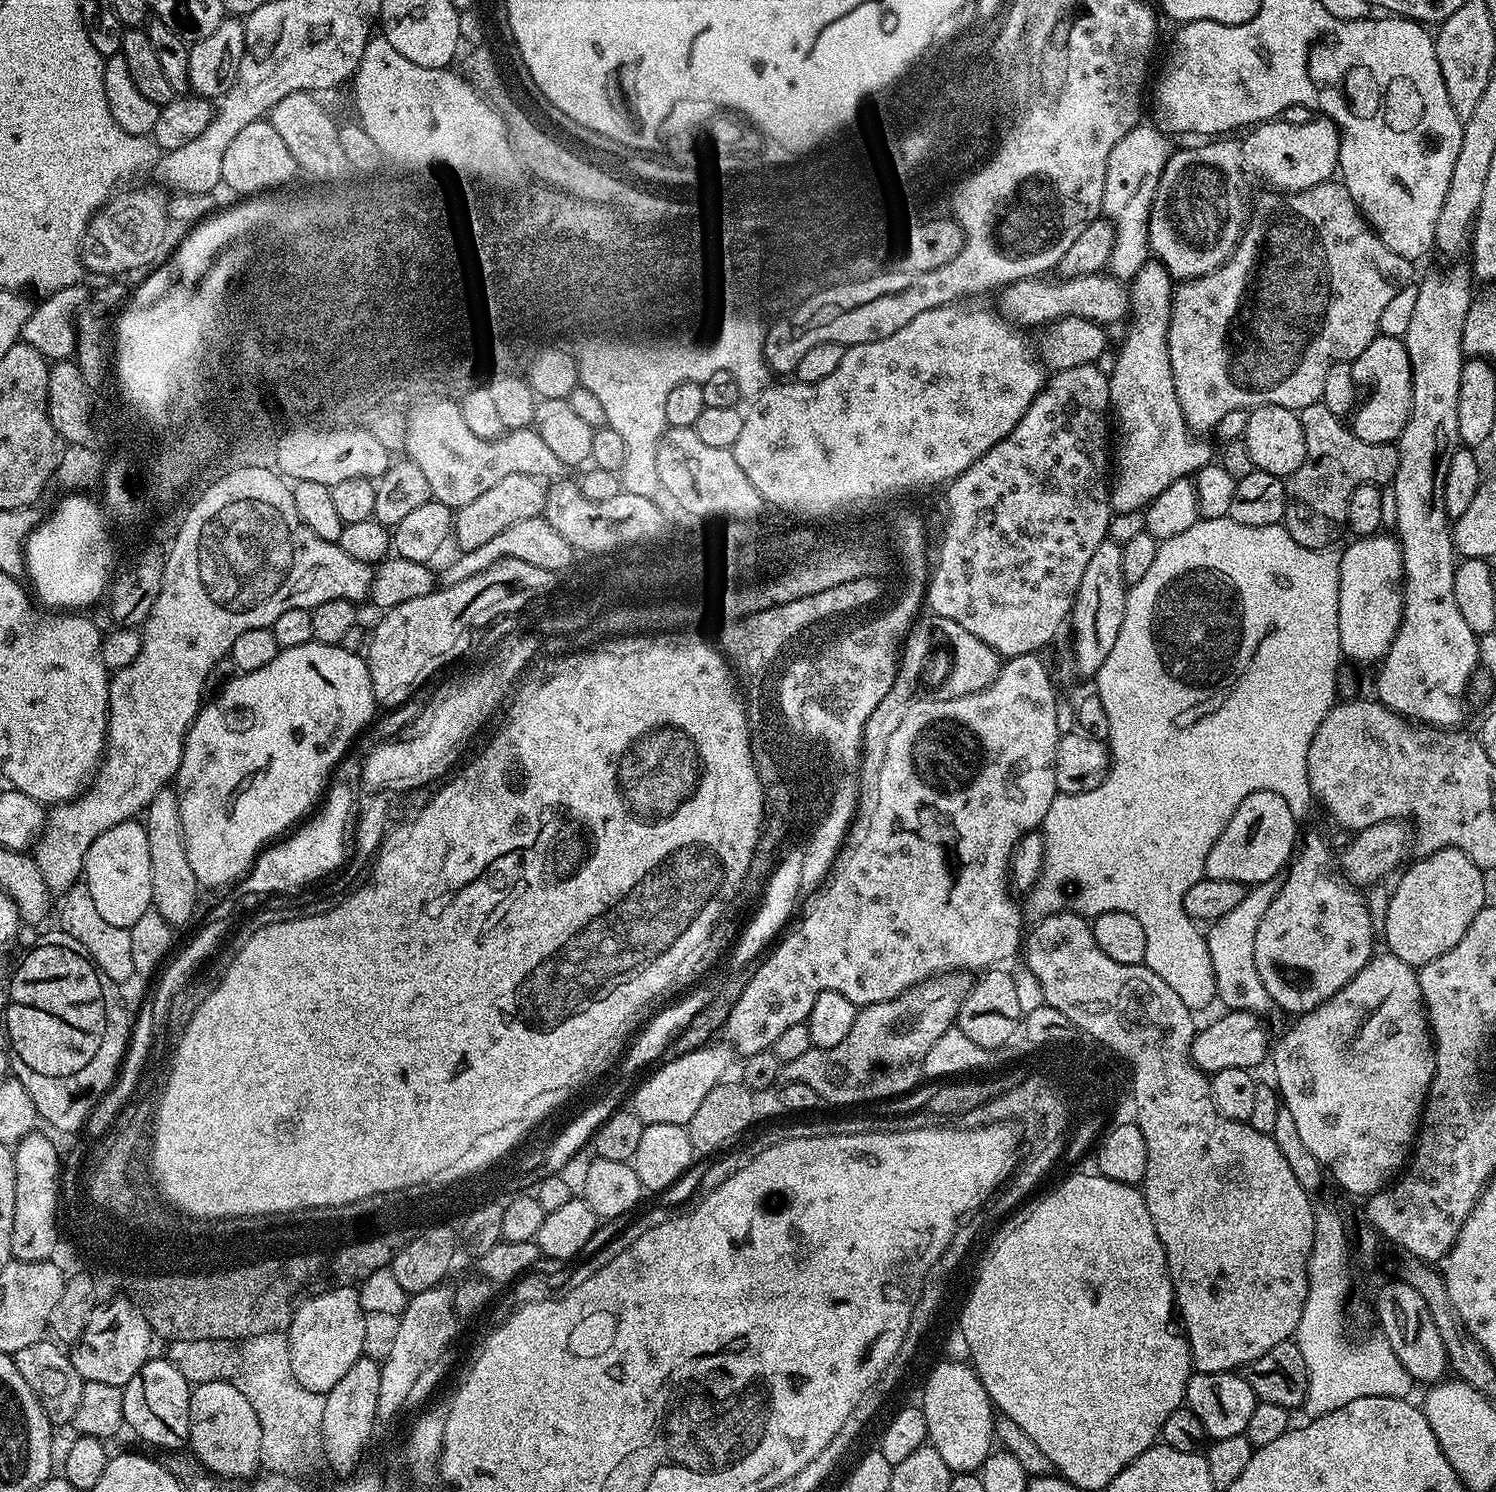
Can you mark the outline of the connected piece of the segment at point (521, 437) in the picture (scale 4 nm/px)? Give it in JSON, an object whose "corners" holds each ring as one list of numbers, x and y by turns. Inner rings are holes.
{"corners":[[432,398,427,402,417,403,411,411,407,413,404,425,403,451,407,459,422,466,422,474,426,474,426,482,430,482,432,499,442,502,447,508,455,510,466,506,466,502,474,502,478,494,490,490,490,486,502,482,502,478,507,478,510,474,526,474,537,478,545,478,544,476,560,478,563,477,560,475,566,472,566,465,550,451,550,446,546,446,546,442,542,442,535,427,513,428,505,431,496,439,487,440,478,437,466,426,460,405,455,399]]}

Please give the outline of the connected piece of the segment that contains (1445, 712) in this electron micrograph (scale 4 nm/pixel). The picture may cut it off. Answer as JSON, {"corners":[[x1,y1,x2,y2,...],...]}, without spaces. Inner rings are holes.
{"corners":[[1464,262,1453,263,1456,264,1453,268,1445,272,1432,272,1424,281,1419,281,1410,330,1406,330,1402,337,1412,371,1412,413,1398,441,1400,457,1396,477,1390,485,1390,500,1396,503,1395,535,1398,537,1404,569,1404,613,1396,638,1379,665,1375,692,1380,703,1399,716,1405,716,1407,720,1418,724,1449,730,1463,725,1460,723,1468,708,1464,695,1469,695,1472,678,1477,675,1480,664,1478,633,1470,630,1454,599,1458,553,1452,542,1450,517,1444,509,1446,474,1457,448,1461,447,1458,434,1458,382,1462,378,1462,366,1466,359,1462,350,1462,326,1466,326,1466,310,1470,310,1474,295,1474,273,1467,263,1460,263]]}

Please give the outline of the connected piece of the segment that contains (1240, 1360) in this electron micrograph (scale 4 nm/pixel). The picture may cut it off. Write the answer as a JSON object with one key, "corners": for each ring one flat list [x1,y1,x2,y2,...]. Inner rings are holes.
{"corners":[[1058,912,1052,913,1049,916,1037,919,1032,925,1033,928,1027,929,1026,935,1022,940,1022,957,1024,956,1023,967,1037,979,1039,986,1042,988,1044,995,1044,1003,1049,1004,1054,1010,1058,1010,1058,1014,1066,1014,1066,1018,1071,1022,1073,1029,1085,1032,1088,1036,1093,1036,1100,1044,1105,1044,1110,1051,1116,1056,1121,1056,1126,1063,1132,1067,1132,1100,1136,1103,1136,1116,1134,1122,1142,1130,1142,1138,1146,1138,1146,1174,1144,1175,1144,1183,1142,1191,1144,1201,1146,1202,1146,1210,1150,1210,1150,1218,1154,1222,1154,1230,1158,1234,1158,1238,1164,1247,1164,1253,1168,1259,1168,1279,1172,1282,1172,1299,1174,1301,1174,1312,1178,1317,1179,1327,1182,1329,1182,1335,1188,1342,1188,1349,1192,1355,1192,1366,1198,1372,1230,1372,1233,1370,1243,1369,1244,1365,1254,1362,1254,1358,1262,1358,1262,1354,1266,1354,1266,1350,1271,1350,1272,1347,1278,1346,1278,1342,1286,1342,1292,1340,1296,1334,1296,1327,1300,1321,1302,1314,1302,1306,1306,1302,1306,1294,1308,1293,1308,1259,1310,1258,1310,1250,1314,1246,1314,1211,1313,1197,1307,1190,1300,1185,1298,1178,1294,1178,1294,1173,1290,1171,1290,1165,1286,1163,1286,1158,1282,1158,1282,1150,1278,1150,1278,1142,1274,1142,1272,1135,1267,1136,1258,1130,1254,1130,1243,1120,1231,1120,1230,1118,1222,1118,1222,1114,1218,1114,1218,1110,1214,1106,1214,1098,1210,1094,1210,1079,1205,1073,1201,1072,1195,1064,1192,1063,1192,1039,1195,1038,1198,1031,1198,1023,1196,1024,1194,1012,1187,1008,1186,1003,1182,1002,1182,998,1178,998,1178,994,1174,994,1174,990,1170,990,1170,986,1166,986,1166,982,1162,982,1162,978,1158,978,1158,974,1154,974,1154,970,1150,970,1143,964,1127,964,1126,962,1114,962,1114,958,1107,957,1102,954,1102,950,1098,950,1098,944,1094,942,1094,934,1092,933,1091,923,1085,917,1078,913]]}

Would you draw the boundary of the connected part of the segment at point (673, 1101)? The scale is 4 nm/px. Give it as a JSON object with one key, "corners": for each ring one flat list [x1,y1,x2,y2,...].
{"corners":[[713,1042,707,1048,699,1048,682,1058,674,1058,661,1063,661,1068,630,1096,631,1111,638,1114,643,1124,682,1124,687,1125,698,1111,702,1098,714,1090,714,1086,725,1079,728,1067,732,1064,734,1052,727,1043]]}

